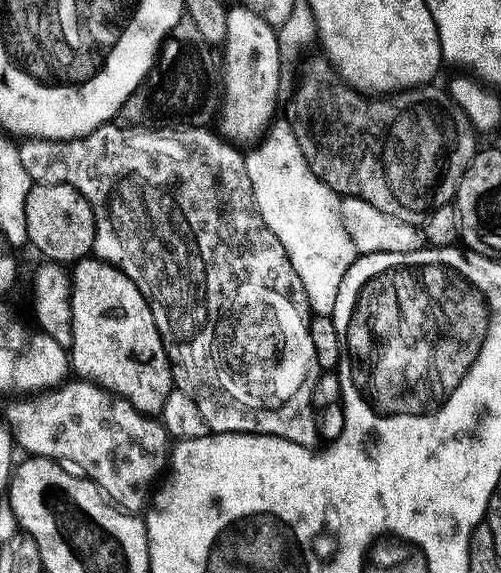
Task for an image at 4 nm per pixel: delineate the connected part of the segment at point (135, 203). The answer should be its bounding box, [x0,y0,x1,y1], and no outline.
[17,122,315,433]

